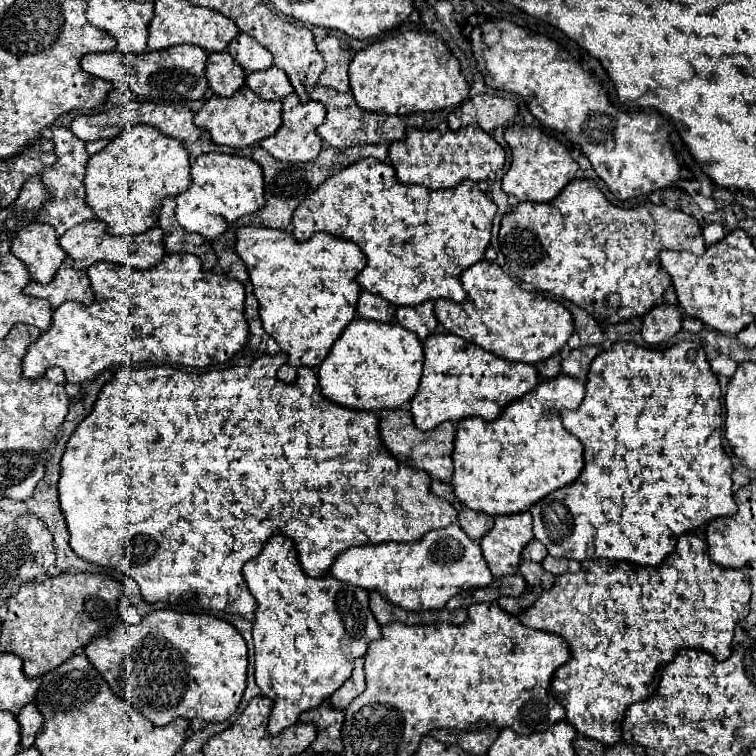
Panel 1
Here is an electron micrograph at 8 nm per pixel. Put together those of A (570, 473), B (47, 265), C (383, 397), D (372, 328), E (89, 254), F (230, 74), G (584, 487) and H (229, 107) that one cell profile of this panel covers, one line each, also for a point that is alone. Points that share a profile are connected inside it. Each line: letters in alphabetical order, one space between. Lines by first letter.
A
B
C D
E
F
G
H

